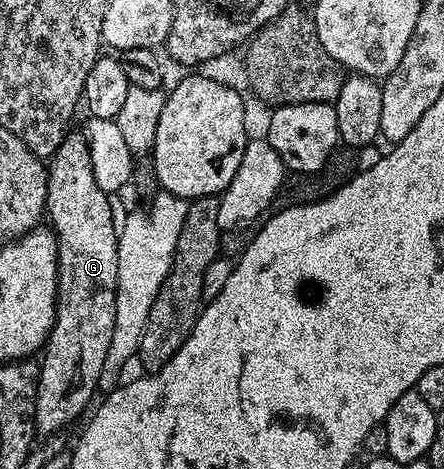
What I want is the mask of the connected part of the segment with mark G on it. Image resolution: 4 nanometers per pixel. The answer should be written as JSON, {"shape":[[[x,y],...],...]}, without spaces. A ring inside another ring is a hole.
{"shape":[[[68,133],[63,139],[61,148],[49,160],[47,166],[47,208],[46,213],[49,215],[50,229],[55,235],[55,241],[59,244],[59,298],[55,302],[55,323],[51,329],[51,335],[47,337],[47,344],[41,351],[41,361],[39,362],[39,383],[33,388],[33,427],[36,435],[55,436],[66,428],[70,422],[78,420],[83,409],[87,405],[92,405],[91,397],[97,394],[99,390],[99,377],[105,368],[105,356],[109,356],[109,344],[113,344],[113,324],[117,316],[117,244],[119,243],[119,231],[117,229],[117,218],[115,222],[115,210],[111,207],[112,199],[93,180],[93,160],[89,156],[87,139],[82,133]]]}

